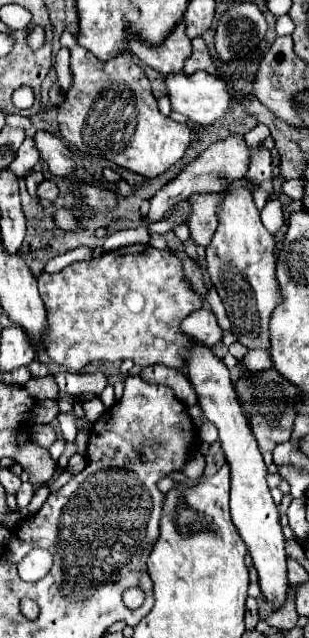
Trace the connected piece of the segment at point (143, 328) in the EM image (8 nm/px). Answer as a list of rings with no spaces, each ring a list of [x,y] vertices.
[[[129,245],[99,259],[75,261],[53,275],[43,273],[37,281],[47,307],[47,353],[53,363],[81,371],[91,361],[133,359],[137,367],[165,365],[185,373],[191,343],[177,333],[177,323],[201,307],[201,297],[183,279],[181,261],[173,251]]]

